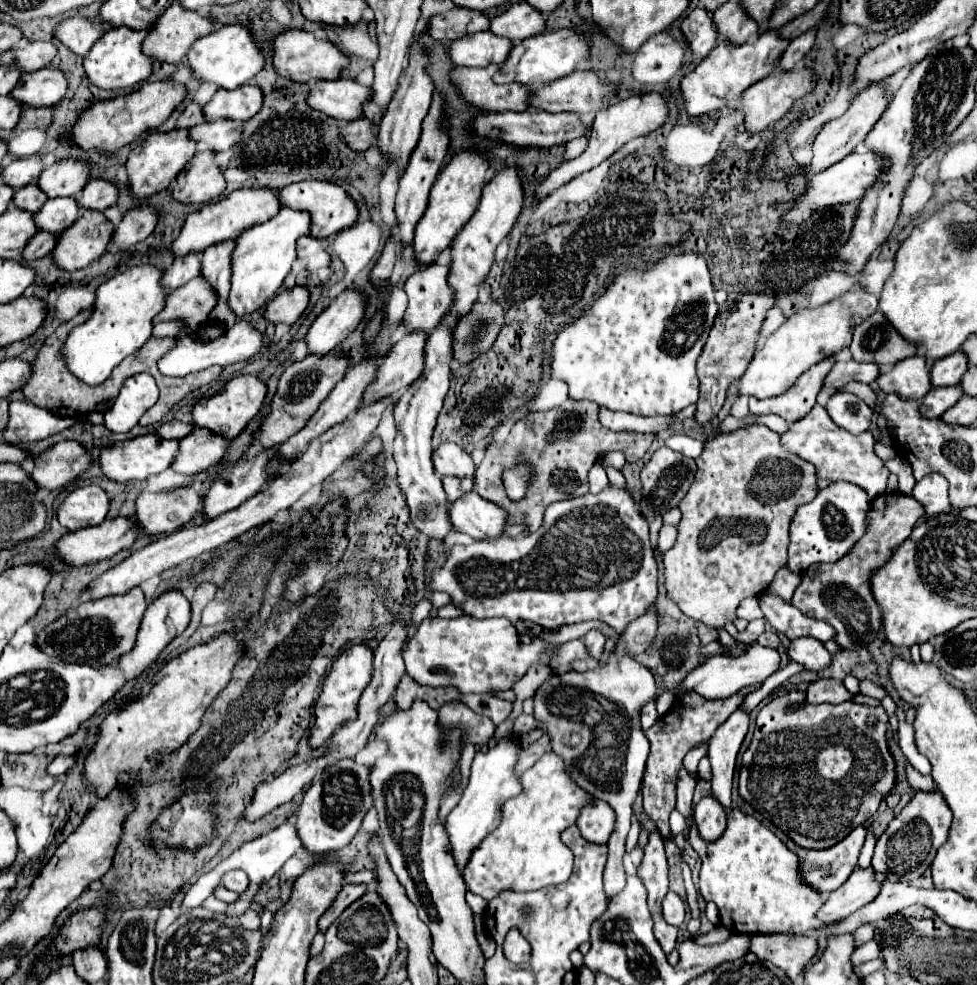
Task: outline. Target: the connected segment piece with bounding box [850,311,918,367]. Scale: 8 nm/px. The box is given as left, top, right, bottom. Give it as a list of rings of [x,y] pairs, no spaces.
[[[880,311],[854,329],[850,345],[850,353],[856,361],[878,363],[882,367],[892,367],[894,363],[912,357],[916,351],[918,347],[914,347],[914,343],[906,343]]]

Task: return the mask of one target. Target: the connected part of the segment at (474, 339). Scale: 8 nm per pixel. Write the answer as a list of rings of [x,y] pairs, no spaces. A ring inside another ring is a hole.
[[[492,297],[488,303],[476,301],[470,315],[466,315],[466,319],[458,319],[458,327],[454,327],[454,361],[470,365],[478,355],[488,353],[502,327],[502,305]]]

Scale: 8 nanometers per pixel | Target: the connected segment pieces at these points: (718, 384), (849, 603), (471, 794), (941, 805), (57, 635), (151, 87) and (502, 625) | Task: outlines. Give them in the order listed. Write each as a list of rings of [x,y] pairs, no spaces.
[[[730,293],[726,307],[718,313],[710,337],[704,345],[704,351],[698,359],[698,381],[700,381],[700,399],[696,421],[708,423],[724,405],[728,385],[742,375],[754,355],[754,343],[758,339],[760,325],[766,317],[766,311],[774,305],[774,299],[766,293]]]
[[[884,493],[876,497],[868,513],[868,533],[840,561],[808,567],[802,575],[800,587],[794,591],[792,605],[800,609],[802,615],[832,625],[836,629],[834,641],[844,651],[858,651],[868,647],[882,627],[882,609],[874,603],[874,595],[870,591],[870,575],[890,561],[894,547],[906,541],[918,519],[924,515],[926,511],[922,511],[922,505],[918,505],[918,501],[910,495]]]
[[[506,735],[502,739],[498,739],[498,743],[494,747],[488,747],[484,751],[484,747],[476,753],[474,761],[472,761],[472,773],[470,773],[470,781],[462,793],[460,803],[450,811],[448,819],[446,819],[446,831],[450,835],[450,843],[452,843],[452,855],[456,859],[458,869],[464,869],[470,853],[478,847],[478,843],[498,827],[502,813],[500,807],[504,801],[516,797],[522,791],[522,783],[520,777],[516,775],[514,767],[518,763],[518,755],[520,755],[520,739],[516,735]]]
[[[916,791],[910,803],[898,813],[898,817],[878,837],[876,851],[872,857],[874,871],[886,877],[898,875],[902,877],[902,881],[912,881],[920,877],[928,869],[938,847],[946,841],[950,823],[952,823],[952,811],[942,799],[940,791]]]
[[[132,587],[128,593],[102,597],[90,603],[80,603],[78,607],[66,611],[56,621],[46,625],[38,637],[36,647],[48,655],[66,659],[66,663],[80,663],[80,665],[112,665],[120,659],[120,655],[128,653],[134,647],[136,633],[146,611],[148,603],[140,587]]]
[[[174,79],[144,83],[140,89],[118,95],[114,99],[94,103],[90,109],[82,113],[82,119],[78,119],[78,125],[74,127],[74,143],[82,145],[82,149],[98,149],[104,153],[112,153],[132,141],[136,141],[142,133],[152,131],[160,127],[176,107],[184,103],[188,97],[188,89],[184,83],[178,83]]]
[[[426,617],[416,635],[404,647],[406,673],[422,685],[456,687],[466,693],[496,693],[514,687],[532,665],[550,665],[560,645],[532,637],[528,645],[520,643],[516,627],[506,617],[474,619],[474,617]]]

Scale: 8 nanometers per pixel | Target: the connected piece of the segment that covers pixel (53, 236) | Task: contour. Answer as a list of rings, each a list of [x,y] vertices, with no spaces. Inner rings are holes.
[[[40,231],[36,233],[26,249],[24,249],[24,259],[26,261],[34,261],[34,259],[40,259],[40,257],[46,257],[46,255],[52,255],[54,251],[54,243],[58,243],[58,233],[50,233],[50,231]]]

